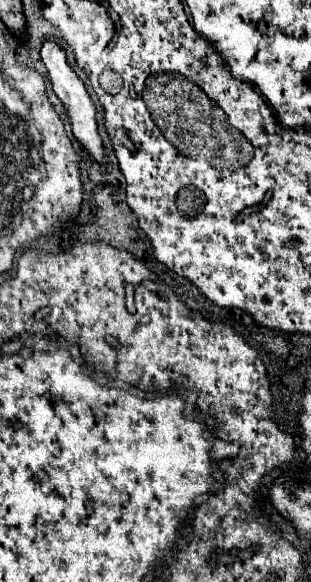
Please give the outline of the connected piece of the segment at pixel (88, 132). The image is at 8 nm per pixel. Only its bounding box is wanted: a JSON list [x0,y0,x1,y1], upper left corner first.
[41,40,105,164]

